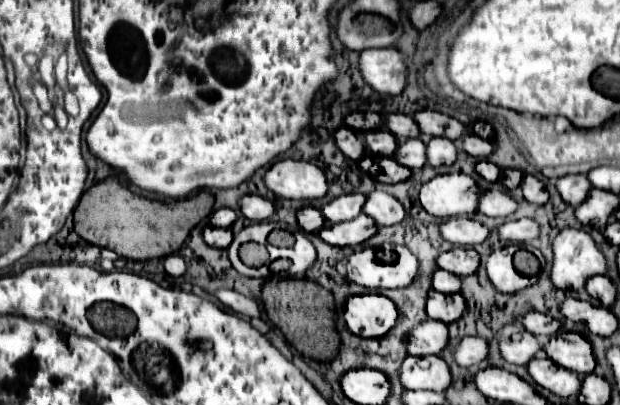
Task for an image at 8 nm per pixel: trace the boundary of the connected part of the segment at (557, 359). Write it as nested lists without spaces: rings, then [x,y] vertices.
[[[569,331],[555,333],[551,335],[543,351],[553,363],[569,371],[575,371],[579,375],[587,375],[595,369],[595,357],[591,351],[591,343],[581,333],[569,333]]]

